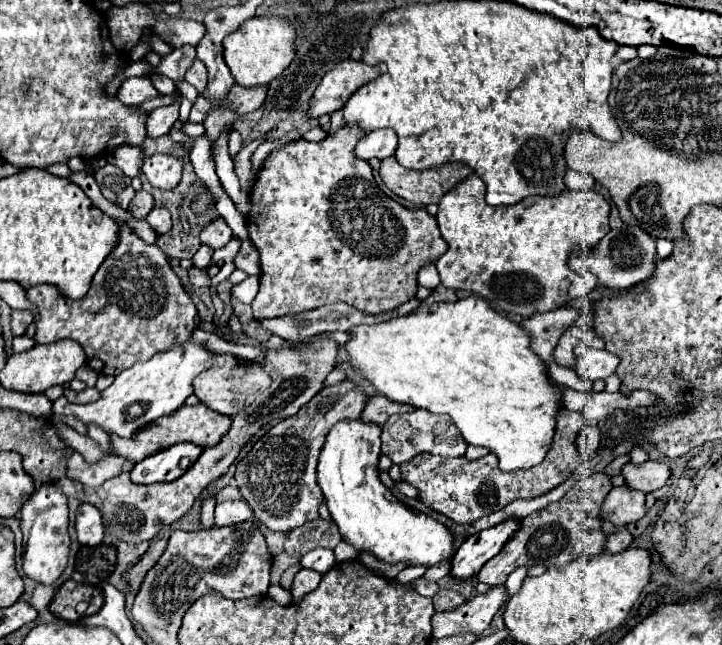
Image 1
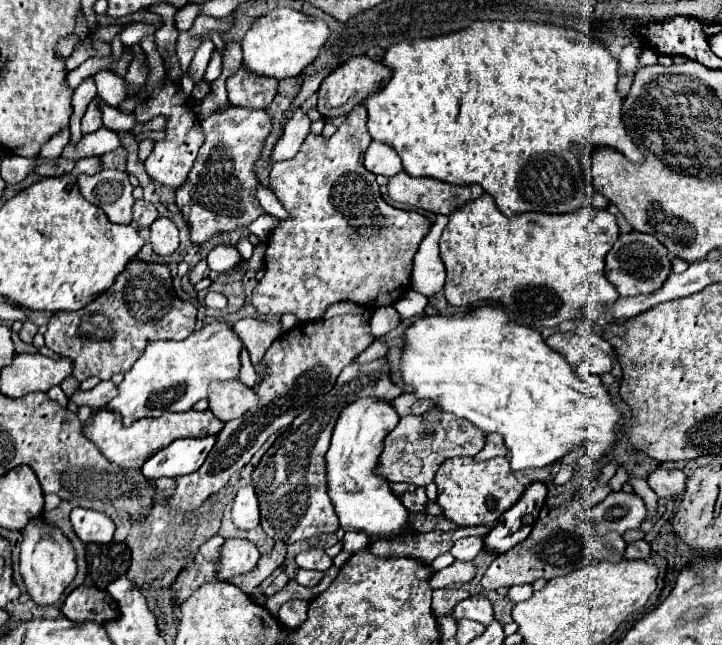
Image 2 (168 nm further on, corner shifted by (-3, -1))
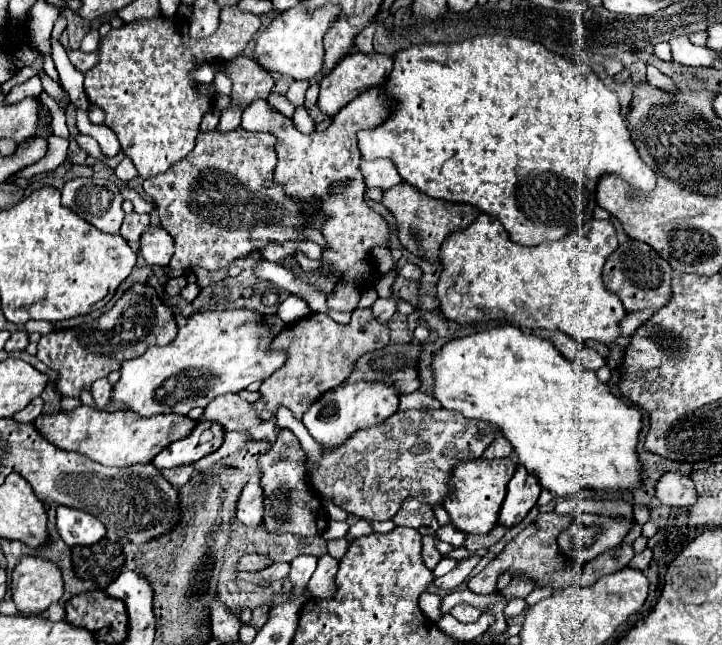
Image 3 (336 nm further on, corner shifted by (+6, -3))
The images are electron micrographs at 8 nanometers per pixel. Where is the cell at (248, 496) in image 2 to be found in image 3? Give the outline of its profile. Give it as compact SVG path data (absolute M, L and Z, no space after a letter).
M252 478L246 488L242 488L242 496L238 498L236 518L244 526L258 526L262 522L262 488L258 478Z

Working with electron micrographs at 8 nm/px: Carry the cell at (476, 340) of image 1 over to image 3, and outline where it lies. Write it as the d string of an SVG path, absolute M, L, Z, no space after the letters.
M496 326L448 340L434 354L430 370L434 374L434 398L442 408L494 424L512 444L516 464L524 466L556 496L570 496L580 488L632 490L638 486L640 462L636 444L642 428L640 410L598 382L596 371L584 370L579 364L566 360L550 340L526 334L516 326Z

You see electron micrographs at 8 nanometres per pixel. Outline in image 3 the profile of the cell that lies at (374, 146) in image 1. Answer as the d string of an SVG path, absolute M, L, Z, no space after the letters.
M362 160L360 170L370 188L378 186L382 190L388 190L402 180L398 176L398 170L394 168L394 164L390 164L390 160L368 160L368 162Z

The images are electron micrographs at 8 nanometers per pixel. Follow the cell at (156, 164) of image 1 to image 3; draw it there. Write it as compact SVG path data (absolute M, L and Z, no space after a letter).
M230 6L220 12L218 30L206 40L192 40L188 36L188 22L182 16L170 16L170 18L160 16L152 20L130 22L118 30L110 30L110 34L100 40L100 48L98 48L100 60L94 68L90 68L84 74L86 78L84 90L92 104L104 108L106 112L104 124L116 132L122 150L126 152L126 156L132 158L142 178L168 172L174 164L178 164L178 160L186 158L194 150L198 126L204 112L208 112L210 108L210 98L202 98L196 94L196 84L188 78L188 72L202 62L210 62L210 60L224 62L238 56L258 30L260 30L258 16L238 12L236 6Z

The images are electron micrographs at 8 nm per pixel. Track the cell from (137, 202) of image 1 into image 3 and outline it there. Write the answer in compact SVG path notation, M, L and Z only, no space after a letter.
M130 212L130 214L124 216L120 234L122 234L130 244L136 244L136 242L140 240L140 234L148 228L148 224L150 224L148 214L136 214L136 212Z

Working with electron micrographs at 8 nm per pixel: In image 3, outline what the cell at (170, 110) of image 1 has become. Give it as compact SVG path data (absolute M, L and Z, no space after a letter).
M126 156L118 166L116 166L116 176L122 180L122 182L130 182L134 176L136 176L136 168L134 168L134 162Z

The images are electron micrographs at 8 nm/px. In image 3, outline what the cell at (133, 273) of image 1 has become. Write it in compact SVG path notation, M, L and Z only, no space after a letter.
M134 284L128 288L122 298L100 318L80 324L78 328L56 330L44 334L38 342L38 358L60 374L58 390L66 396L78 398L82 388L90 388L94 380L108 376L112 370L120 368L122 360L140 356L148 346L166 346L178 334L178 324L174 320L172 308L168 308L158 296L156 290L148 284Z

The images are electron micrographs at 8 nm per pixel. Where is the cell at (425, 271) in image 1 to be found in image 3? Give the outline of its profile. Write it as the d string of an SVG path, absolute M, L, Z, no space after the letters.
M406 264L404 268L400 268L400 276L408 278L410 282L418 282L422 278L422 270L416 264Z

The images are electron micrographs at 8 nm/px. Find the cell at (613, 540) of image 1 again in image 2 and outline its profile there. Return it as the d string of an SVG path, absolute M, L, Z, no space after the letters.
M645 540L629 544L625 550L627 560L643 560L643 558L649 558L649 554L651 554L651 546Z

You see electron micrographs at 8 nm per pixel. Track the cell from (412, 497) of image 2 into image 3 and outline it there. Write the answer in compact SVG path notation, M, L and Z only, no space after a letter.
M406 498L402 502L402 508L398 510L398 514L394 514L392 520L396 526L414 526L422 534L428 534L428 532L434 534L440 526L432 508L424 502L420 502L418 498Z

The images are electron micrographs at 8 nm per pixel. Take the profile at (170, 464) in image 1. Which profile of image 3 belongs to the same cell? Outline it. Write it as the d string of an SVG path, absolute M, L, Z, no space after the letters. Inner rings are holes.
M202 420L202 422L198 422L198 426L192 430L190 436L176 440L174 444L170 444L170 448L164 448L158 456L154 456L152 464L158 470L194 464L200 458L204 458L206 454L220 448L222 434L224 434L224 428L220 424ZM206 432L210 432L210 434L206 434Z

